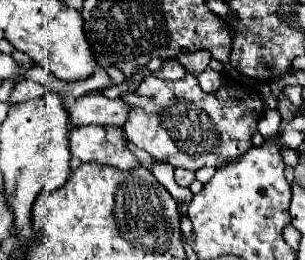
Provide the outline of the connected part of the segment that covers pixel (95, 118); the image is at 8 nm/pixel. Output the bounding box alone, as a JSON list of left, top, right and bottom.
[62,94,130,126]

